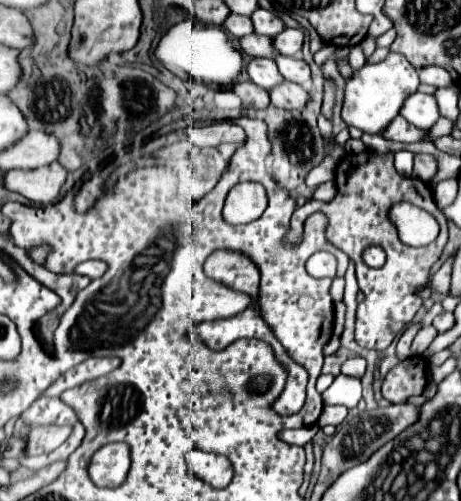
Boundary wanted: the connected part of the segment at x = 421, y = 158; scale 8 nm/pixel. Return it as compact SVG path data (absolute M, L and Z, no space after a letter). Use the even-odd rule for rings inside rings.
M417 153L415 155L415 167L413 167L413 177L417 179L433 179L437 173L437 161L433 155L427 153Z

